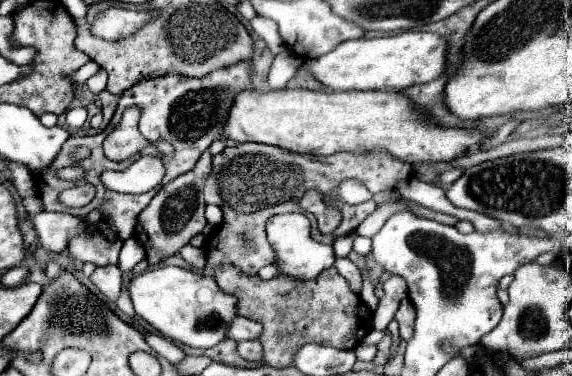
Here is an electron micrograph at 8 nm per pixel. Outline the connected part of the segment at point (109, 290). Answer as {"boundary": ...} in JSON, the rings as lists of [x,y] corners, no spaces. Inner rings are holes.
{"boundary":[[[103,266],[97,268],[91,274],[91,282],[111,300],[117,302],[119,294],[121,294],[121,282],[123,282],[123,274],[117,266]]]}

